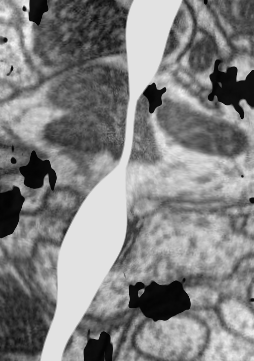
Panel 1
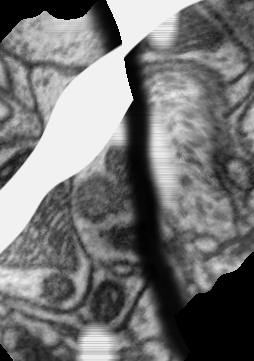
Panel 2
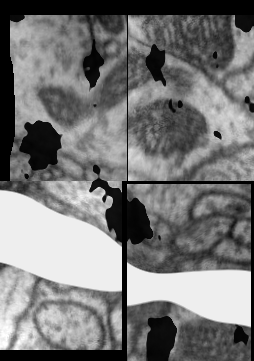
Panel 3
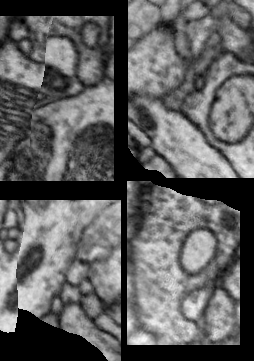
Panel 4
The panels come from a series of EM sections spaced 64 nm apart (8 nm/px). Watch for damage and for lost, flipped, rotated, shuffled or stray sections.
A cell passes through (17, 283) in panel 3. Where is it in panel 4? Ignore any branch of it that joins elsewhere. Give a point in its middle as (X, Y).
(206, 169)

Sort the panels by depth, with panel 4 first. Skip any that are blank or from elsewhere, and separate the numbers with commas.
4, 3, 2, 1

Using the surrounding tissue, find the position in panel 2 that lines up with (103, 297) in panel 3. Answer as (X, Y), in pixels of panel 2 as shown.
(211, 122)

